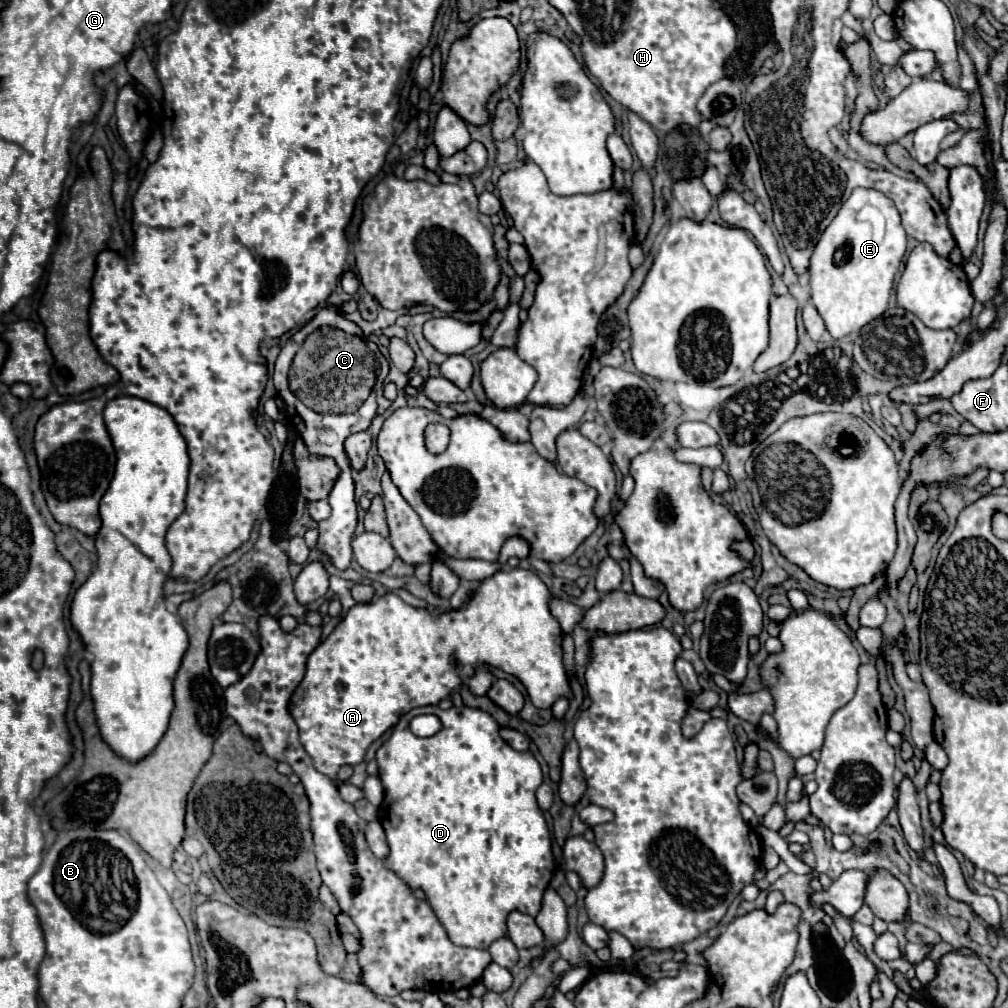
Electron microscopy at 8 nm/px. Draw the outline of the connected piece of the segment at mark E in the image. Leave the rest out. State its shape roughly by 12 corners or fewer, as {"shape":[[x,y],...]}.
{"shape":[[856,188],[810,258],[832,338],[884,314],[906,240]]}

